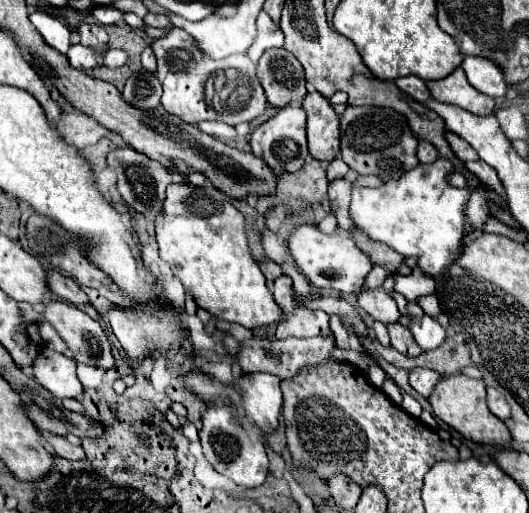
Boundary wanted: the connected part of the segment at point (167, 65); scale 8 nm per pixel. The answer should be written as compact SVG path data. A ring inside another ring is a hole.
M172 28L166 36L152 40L150 48L158 60L158 76L164 86L162 106L166 108L166 112L180 116L188 124L202 120L222 120L230 126L248 122L264 112L266 96L256 78L256 66L246 54L212 60L210 56L200 52L196 40L180 28ZM178 50L184 52L188 60L178 58Z

